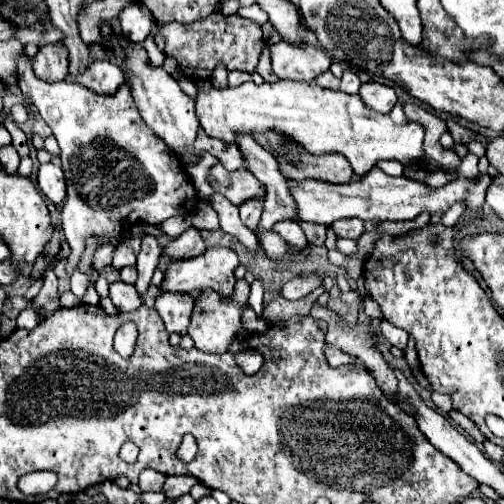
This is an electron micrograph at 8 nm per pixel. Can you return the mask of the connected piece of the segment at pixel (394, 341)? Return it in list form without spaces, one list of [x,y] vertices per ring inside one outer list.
[[[382,321],[382,335],[388,339],[390,345],[394,345],[394,347],[398,347],[398,349],[404,351],[406,341],[408,341],[408,333],[404,329],[396,329],[388,321]]]

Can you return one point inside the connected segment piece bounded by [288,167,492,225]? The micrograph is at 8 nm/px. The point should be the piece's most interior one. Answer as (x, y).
(378, 196)

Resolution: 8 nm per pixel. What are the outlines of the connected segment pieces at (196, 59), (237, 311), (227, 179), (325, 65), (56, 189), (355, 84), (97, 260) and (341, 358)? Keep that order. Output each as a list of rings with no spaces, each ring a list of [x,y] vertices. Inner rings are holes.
[[[212,13],[206,19],[200,19],[190,25],[180,25],[180,23],[168,23],[160,25],[160,33],[166,37],[166,49],[164,53],[174,57],[184,69],[184,75],[188,79],[210,79],[212,71],[218,63],[222,63],[228,71],[248,71],[254,73],[260,53],[262,53],[262,29],[258,23],[250,19],[242,19],[240,15],[228,15],[224,17],[222,13]]]
[[[240,279],[236,281],[236,289],[234,289],[234,297],[232,299],[222,299],[216,291],[206,289],[194,303],[194,311],[190,317],[190,325],[188,325],[188,335],[194,341],[194,347],[204,351],[204,353],[226,353],[228,345],[236,339],[238,331],[242,329],[242,309],[248,303],[248,293],[250,293],[250,285]]]
[[[216,163],[210,169],[208,181],[216,193],[222,193],[232,205],[242,205],[250,199],[264,199],[266,189],[264,183],[260,183],[248,169],[236,169],[226,171],[220,163]]]
[[[280,41],[276,45],[268,45],[272,69],[280,79],[292,81],[314,81],[320,73],[330,69],[330,57],[312,45],[292,45],[288,41]]]
[[[52,163],[40,165],[38,187],[54,205],[60,205],[66,199],[66,182],[62,167]]]
[[[346,69],[344,75],[342,75],[342,85],[340,85],[340,89],[342,89],[344,93],[348,93],[348,95],[354,95],[354,93],[358,93],[360,85],[362,85],[362,83],[360,83],[358,75]]]
[[[104,243],[104,245],[96,251],[96,257],[94,257],[94,269],[96,269],[96,271],[102,271],[104,267],[110,265],[110,261],[112,261],[112,249],[114,249],[114,247],[116,247],[116,245]]]
[[[326,345],[326,347],[324,347],[324,353],[326,353],[326,359],[328,359],[328,363],[330,363],[332,367],[340,367],[340,365],[352,365],[352,363],[356,363],[354,357],[346,355],[344,351],[340,351],[340,349],[332,347],[332,345]]]

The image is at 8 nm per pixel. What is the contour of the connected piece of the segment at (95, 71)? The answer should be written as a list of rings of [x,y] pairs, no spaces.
[[[94,61],[86,73],[76,77],[76,83],[92,89],[94,93],[114,95],[124,85],[124,73],[110,61]]]

